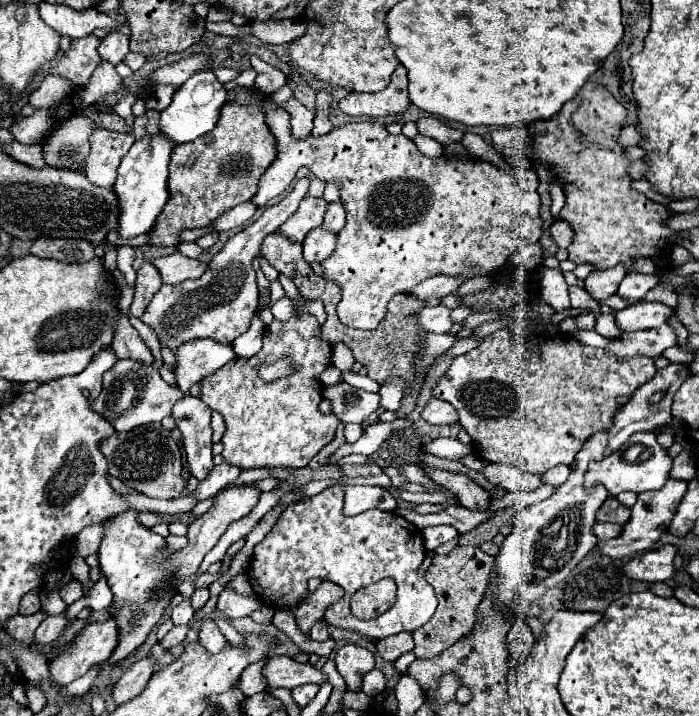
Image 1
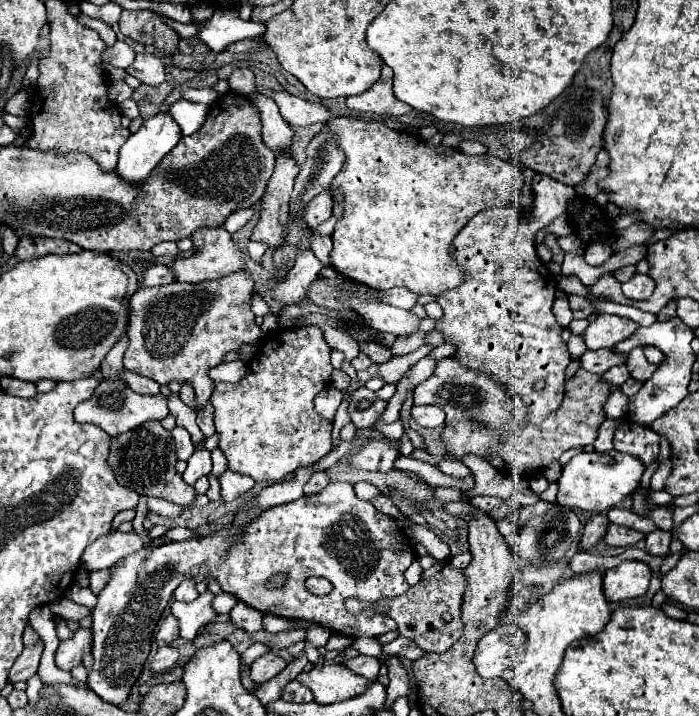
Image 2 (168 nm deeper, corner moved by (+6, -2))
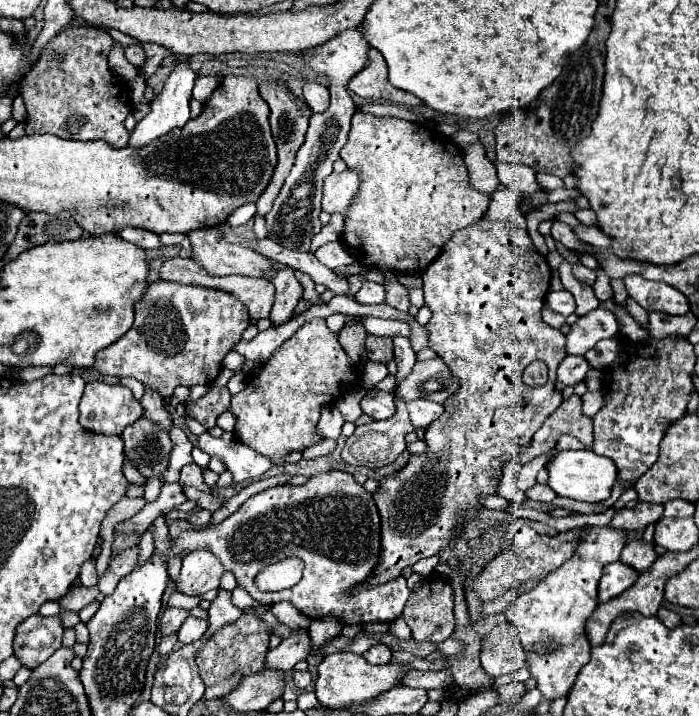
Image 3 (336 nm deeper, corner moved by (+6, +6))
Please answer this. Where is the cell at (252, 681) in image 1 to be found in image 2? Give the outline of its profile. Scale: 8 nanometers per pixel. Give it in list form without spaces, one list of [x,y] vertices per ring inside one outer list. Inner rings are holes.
[[[268,651],[266,655],[258,657],[254,661],[254,665],[250,667],[250,679],[254,683],[264,683],[266,679],[272,679],[274,675],[278,675],[278,671],[282,671],[286,665],[288,663],[282,657],[278,657],[276,653]]]

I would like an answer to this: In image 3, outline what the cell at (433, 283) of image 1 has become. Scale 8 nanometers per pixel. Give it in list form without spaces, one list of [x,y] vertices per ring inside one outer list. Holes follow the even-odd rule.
[[[364,279],[364,281],[362,281],[362,287],[360,287],[358,295],[356,295],[356,299],[358,299],[362,305],[384,303],[384,301],[386,301],[386,287],[384,287],[383,284]]]

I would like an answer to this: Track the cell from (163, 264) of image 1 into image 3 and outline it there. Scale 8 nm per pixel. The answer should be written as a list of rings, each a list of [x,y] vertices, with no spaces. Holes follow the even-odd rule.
[[[218,227],[194,229],[188,233],[192,243],[192,255],[198,265],[208,275],[228,277],[228,275],[248,275],[262,277],[270,269],[270,261],[242,243],[230,243],[218,237]]]

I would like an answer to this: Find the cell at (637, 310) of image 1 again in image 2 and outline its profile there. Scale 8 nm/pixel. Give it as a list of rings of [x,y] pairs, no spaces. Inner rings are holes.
[[[598,315],[582,333],[582,337],[588,351],[598,351],[598,349],[610,349],[616,343],[628,339],[636,329],[638,325],[626,317]]]

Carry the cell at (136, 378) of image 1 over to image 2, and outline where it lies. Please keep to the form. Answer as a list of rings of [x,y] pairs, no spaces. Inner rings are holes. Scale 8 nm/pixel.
[[[102,381],[94,395],[88,401],[82,401],[76,409],[74,409],[74,419],[78,423],[92,423],[96,427],[100,427],[102,431],[106,431],[110,437],[118,437],[146,421],[154,421],[154,419],[164,419],[168,415],[168,405],[166,399],[162,395],[138,395],[134,391],[130,391],[128,385],[122,383],[106,383]]]

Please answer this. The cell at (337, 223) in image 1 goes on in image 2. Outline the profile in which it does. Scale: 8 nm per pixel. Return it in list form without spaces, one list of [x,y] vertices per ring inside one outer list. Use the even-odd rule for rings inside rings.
[[[310,233],[310,249],[314,251],[314,255],[318,255],[320,263],[324,267],[330,267],[330,251],[332,251],[332,239],[330,237],[320,237]]]

